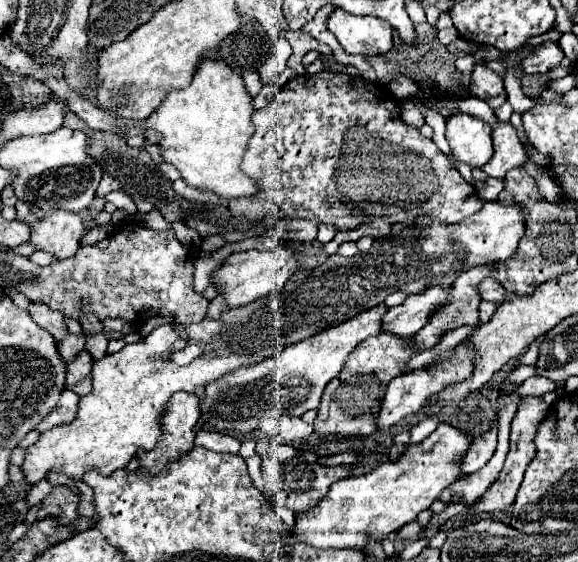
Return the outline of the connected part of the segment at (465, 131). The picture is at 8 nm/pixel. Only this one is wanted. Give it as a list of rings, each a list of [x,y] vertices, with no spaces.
[[[452,114],[446,120],[446,140],[452,156],[474,168],[482,168],[494,154],[492,130],[480,118],[468,114]]]

